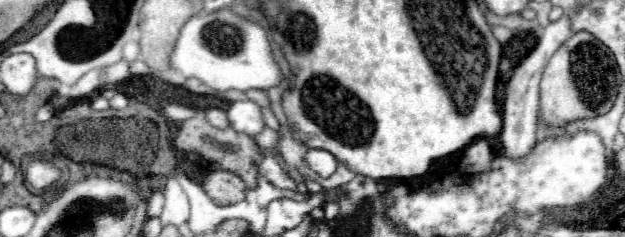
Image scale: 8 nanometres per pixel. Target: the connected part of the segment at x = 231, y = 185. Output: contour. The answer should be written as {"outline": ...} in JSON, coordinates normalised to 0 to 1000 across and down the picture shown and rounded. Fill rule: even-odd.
{"outline":[[[346,717],[326,751],[326,802],[346,861],[374,861],[390,835],[394,776],[371,726]]]}

